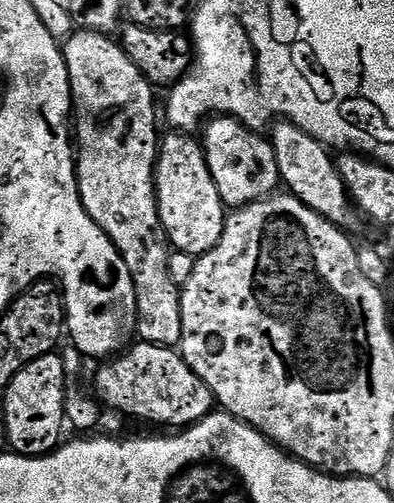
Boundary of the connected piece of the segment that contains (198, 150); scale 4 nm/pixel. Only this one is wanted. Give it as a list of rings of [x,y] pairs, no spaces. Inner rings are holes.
[[[170,133],[161,140],[158,152],[158,166],[154,168],[154,191],[158,194],[158,212],[166,238],[175,252],[197,257],[208,253],[218,244],[224,233],[228,208],[220,197],[220,189],[216,189],[216,181],[212,181],[212,173],[206,164],[206,152],[203,144],[198,143],[186,133]]]

